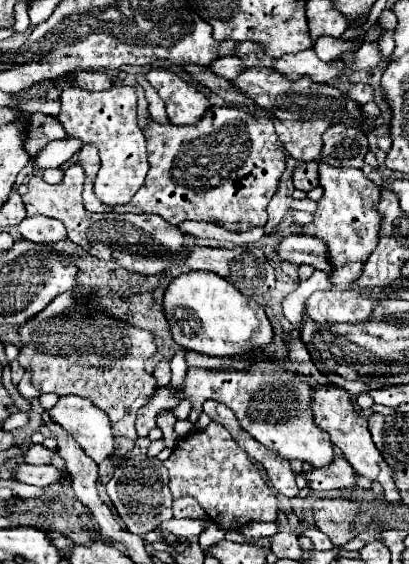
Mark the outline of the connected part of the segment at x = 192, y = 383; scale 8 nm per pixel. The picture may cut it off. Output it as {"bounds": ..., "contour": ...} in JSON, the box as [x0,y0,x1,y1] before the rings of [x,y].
{"bounds":[136,361,334,467],"contour":[[[268,361],[262,365],[254,365],[254,369],[246,371],[214,371],[214,369],[198,369],[188,367],[188,375],[182,383],[182,387],[176,393],[170,393],[168,387],[156,389],[150,403],[146,403],[142,409],[138,409],[136,419],[136,431],[140,437],[148,435],[150,429],[156,425],[156,415],[164,409],[172,409],[178,399],[188,397],[192,403],[192,411],[188,419],[194,423],[202,411],[202,403],[206,399],[216,399],[224,405],[228,405],[236,419],[240,421],[242,429],[248,431],[256,441],[260,441],[264,447],[276,451],[280,457],[292,461],[304,461],[310,467],[326,467],[334,461],[334,445],[330,441],[330,435],[322,431],[312,413],[312,399],[314,389],[310,383],[306,383],[298,373],[284,369],[276,361]]]}

